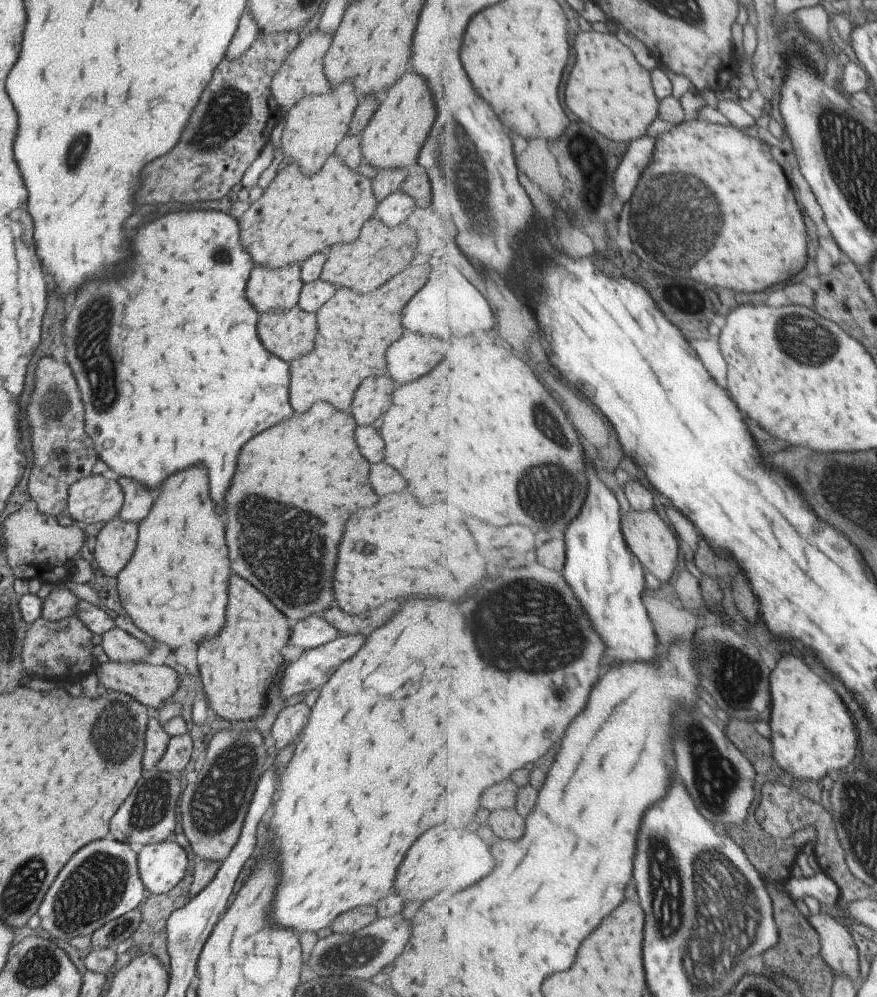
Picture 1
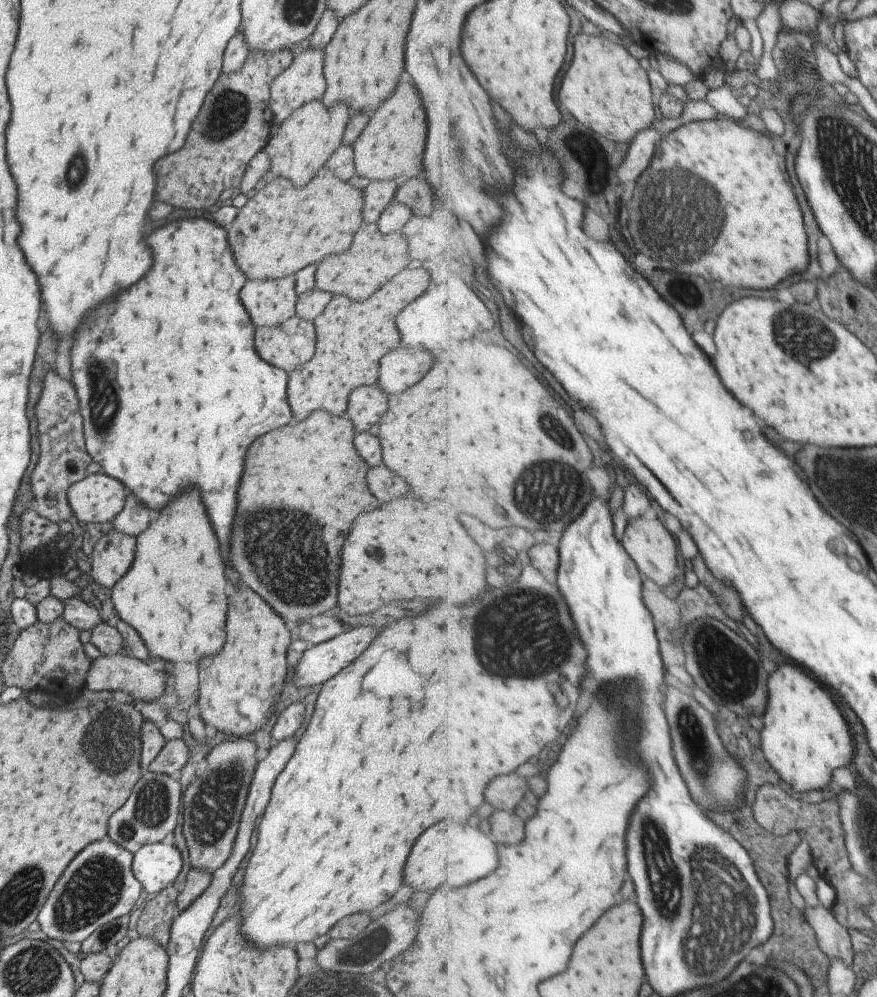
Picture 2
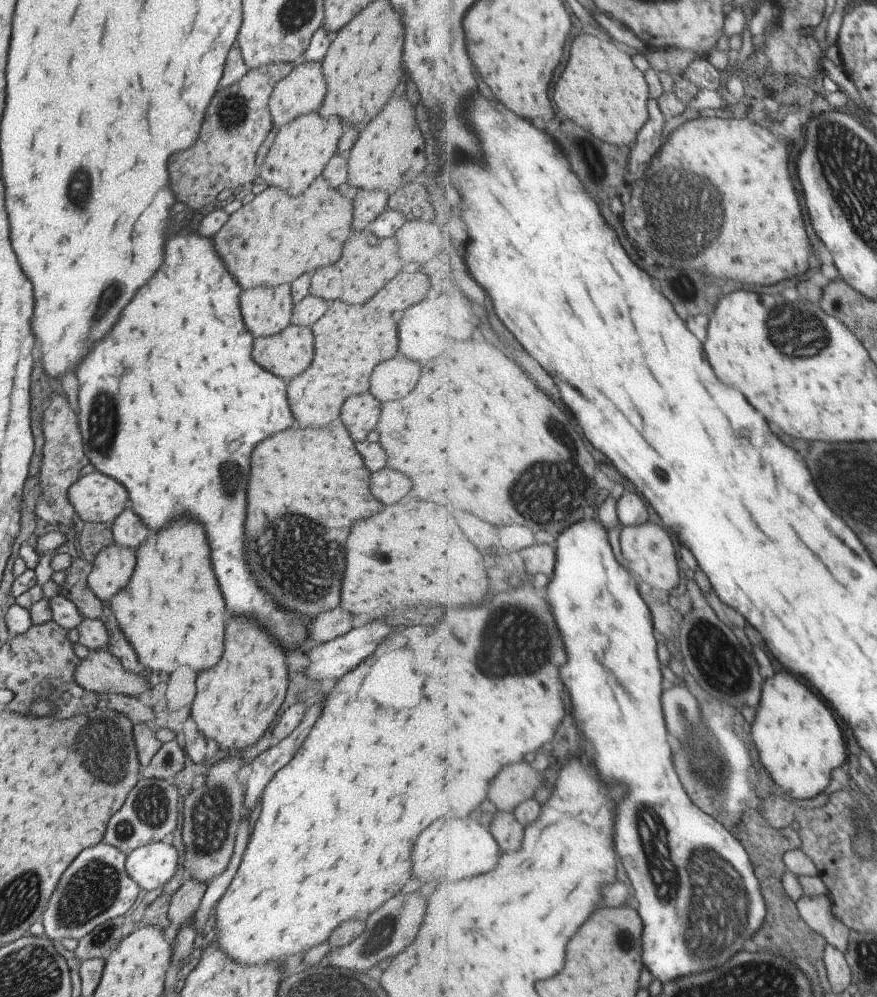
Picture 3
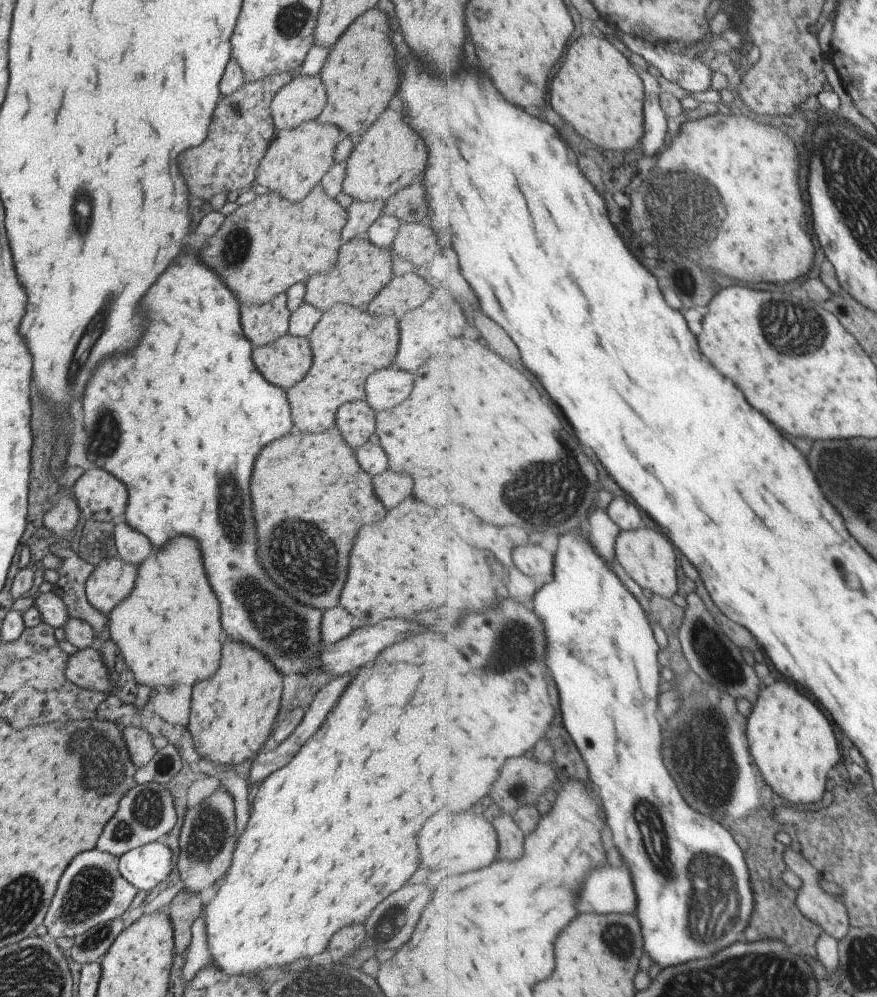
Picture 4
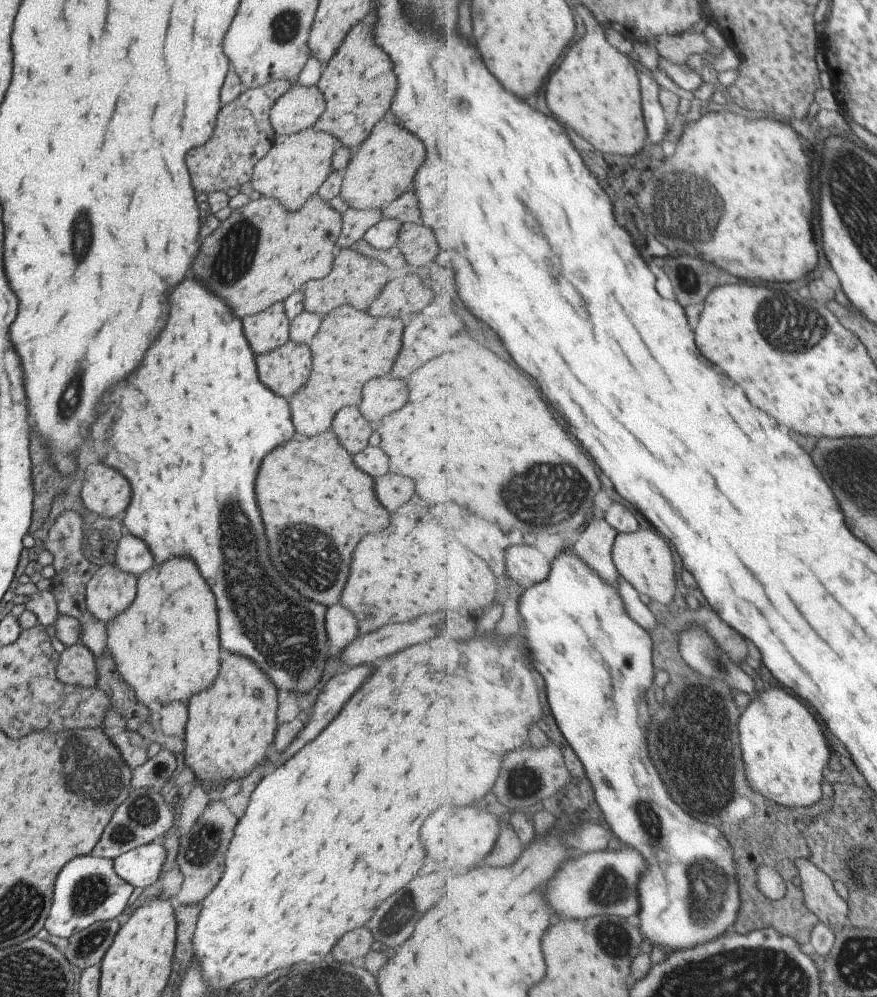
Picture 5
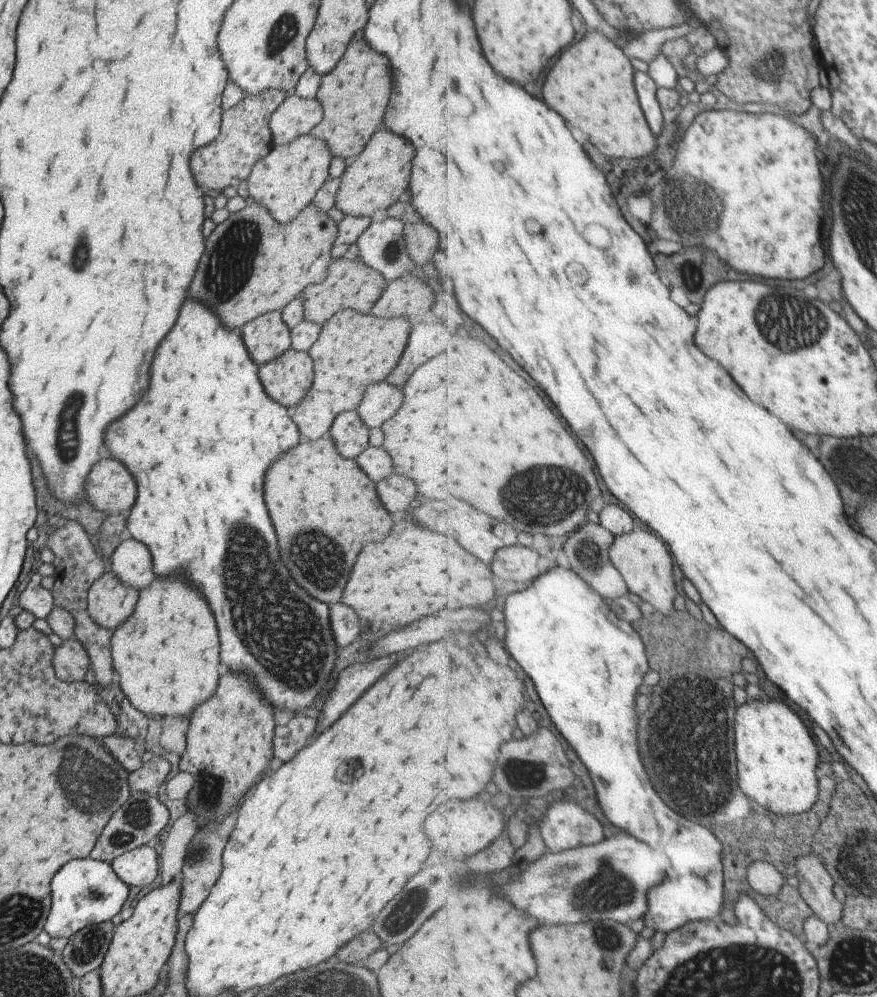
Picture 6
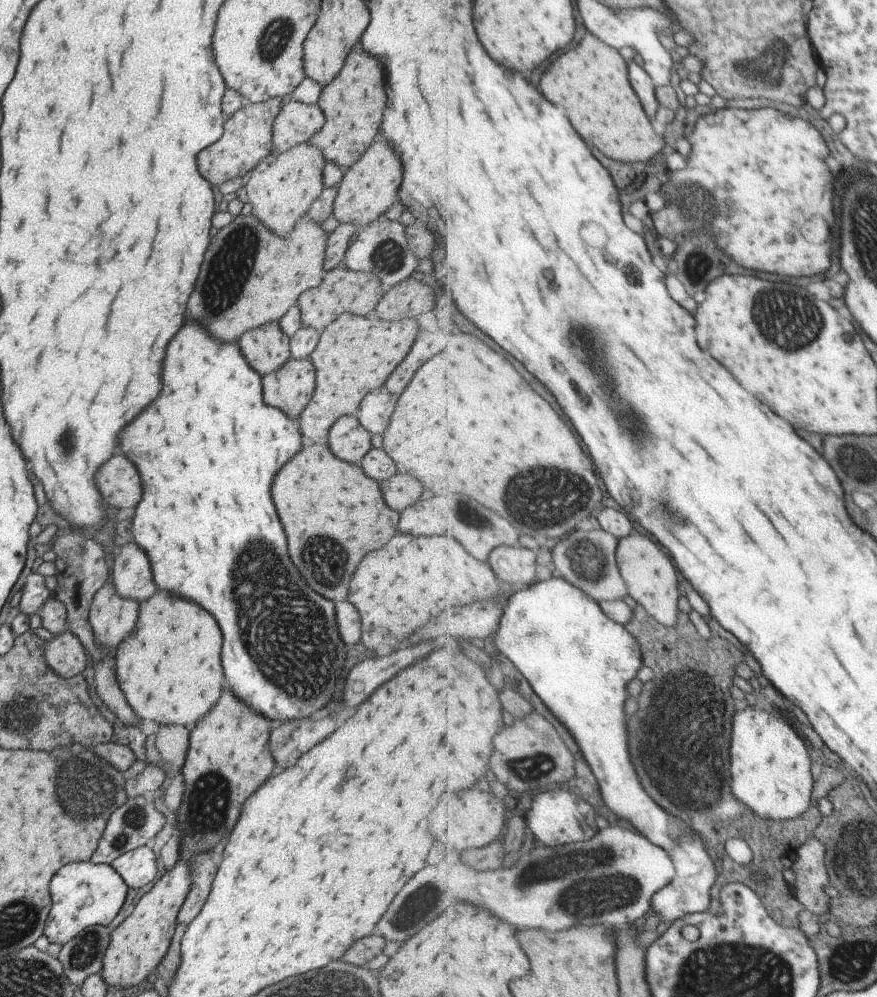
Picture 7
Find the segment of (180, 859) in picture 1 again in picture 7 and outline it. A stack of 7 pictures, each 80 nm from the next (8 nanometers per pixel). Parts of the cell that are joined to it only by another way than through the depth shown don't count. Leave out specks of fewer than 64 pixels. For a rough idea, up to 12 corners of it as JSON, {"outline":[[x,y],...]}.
{"outline":[[150,845],[114,858],[110,865],[129,888],[157,874]]}

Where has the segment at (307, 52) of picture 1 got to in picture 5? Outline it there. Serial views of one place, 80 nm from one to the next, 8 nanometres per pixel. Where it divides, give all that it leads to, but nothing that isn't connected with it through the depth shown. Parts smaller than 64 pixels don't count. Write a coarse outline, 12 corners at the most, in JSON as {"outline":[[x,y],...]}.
{"outline":[[290,86],[271,105],[275,138],[313,126],[323,112],[315,86]]}

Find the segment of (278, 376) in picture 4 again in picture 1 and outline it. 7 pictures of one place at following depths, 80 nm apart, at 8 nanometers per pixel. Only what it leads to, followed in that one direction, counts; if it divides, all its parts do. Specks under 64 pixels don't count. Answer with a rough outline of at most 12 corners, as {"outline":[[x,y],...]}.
{"outline":[[297,306],[261,314],[257,336],[289,362],[311,350],[315,316]]}

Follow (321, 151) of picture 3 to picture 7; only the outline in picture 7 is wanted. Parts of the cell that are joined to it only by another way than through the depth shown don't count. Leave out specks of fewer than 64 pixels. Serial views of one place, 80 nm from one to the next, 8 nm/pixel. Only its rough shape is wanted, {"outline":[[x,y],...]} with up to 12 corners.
{"outline":[[303,141],[270,153],[243,188],[251,214],[288,235],[321,192],[325,160]]}

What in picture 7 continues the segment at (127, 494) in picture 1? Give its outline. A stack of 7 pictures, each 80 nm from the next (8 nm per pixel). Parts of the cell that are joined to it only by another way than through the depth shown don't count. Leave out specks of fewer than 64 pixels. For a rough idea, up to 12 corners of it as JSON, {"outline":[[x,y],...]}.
{"outline":[[133,542],[117,547],[115,590],[138,604],[155,588],[149,562]]}

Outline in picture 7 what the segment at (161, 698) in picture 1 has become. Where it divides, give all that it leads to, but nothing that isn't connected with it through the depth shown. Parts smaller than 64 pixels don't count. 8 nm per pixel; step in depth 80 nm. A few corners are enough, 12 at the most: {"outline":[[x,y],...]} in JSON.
{"outline":[[69,630],[44,645],[49,668],[63,679],[85,668],[85,652]]}

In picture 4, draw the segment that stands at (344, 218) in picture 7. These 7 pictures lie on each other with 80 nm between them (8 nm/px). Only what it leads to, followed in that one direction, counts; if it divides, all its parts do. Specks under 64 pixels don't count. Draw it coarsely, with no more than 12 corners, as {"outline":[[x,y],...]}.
{"outline":[[387,108],[347,158],[344,194],[387,200],[425,168],[423,140]]}

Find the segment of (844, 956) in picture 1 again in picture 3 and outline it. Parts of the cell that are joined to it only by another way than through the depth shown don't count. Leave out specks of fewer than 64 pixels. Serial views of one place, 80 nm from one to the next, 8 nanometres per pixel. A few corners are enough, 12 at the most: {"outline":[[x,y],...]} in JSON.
{"outline":[[802,896],[797,909],[809,928],[847,954],[850,928],[832,901]]}

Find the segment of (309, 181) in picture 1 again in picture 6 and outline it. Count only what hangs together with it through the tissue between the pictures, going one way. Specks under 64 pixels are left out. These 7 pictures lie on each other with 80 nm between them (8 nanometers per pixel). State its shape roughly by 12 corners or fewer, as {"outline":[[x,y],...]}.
{"outline":[[255,202],[207,236],[187,290],[227,328],[323,280],[338,224]]}

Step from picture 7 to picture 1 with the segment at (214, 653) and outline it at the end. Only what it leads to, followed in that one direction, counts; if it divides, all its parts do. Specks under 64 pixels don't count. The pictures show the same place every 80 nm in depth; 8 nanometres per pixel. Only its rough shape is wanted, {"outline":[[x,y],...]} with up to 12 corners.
{"outline":[[207,472],[161,482],[120,605],[171,651],[222,628],[231,574]]}

